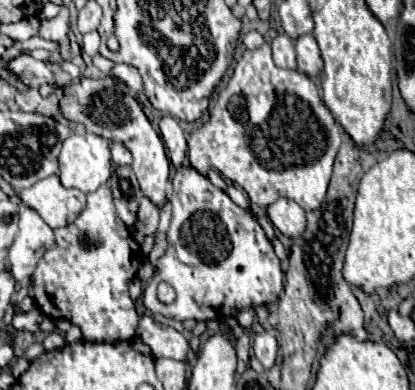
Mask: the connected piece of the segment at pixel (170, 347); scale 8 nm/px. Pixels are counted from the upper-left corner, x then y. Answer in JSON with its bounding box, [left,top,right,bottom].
[136,315,190,361]

